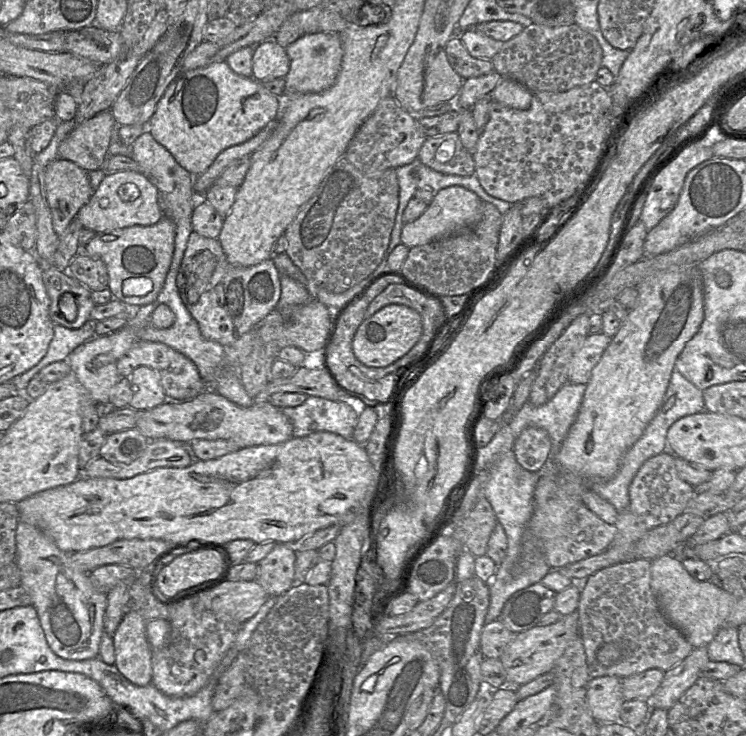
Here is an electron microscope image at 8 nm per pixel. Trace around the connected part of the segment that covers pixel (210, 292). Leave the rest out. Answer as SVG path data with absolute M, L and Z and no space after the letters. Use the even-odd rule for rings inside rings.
M192 231L189 236L182 263L176 277L176 285L178 291L181 292L180 297L182 297L181 299L184 305L186 306L191 316L198 323L202 336L209 341L219 343L223 347L233 345L233 343L236 342L239 338L250 332L256 324L258 324L268 314L276 309L276 306L281 297L280 272L274 265L272 259L267 259L257 265L250 267L242 267L230 264L218 238L207 238L194 231ZM204 250L209 250L214 255L216 260L216 267L209 283L207 284L204 292L200 295L198 301L195 304L191 304L187 297L186 283L189 273L194 273L195 256Z

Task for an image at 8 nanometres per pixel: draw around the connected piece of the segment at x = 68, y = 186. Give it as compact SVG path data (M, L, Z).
M56 158L44 170L44 187L53 229L60 236L93 193L88 172L71 161Z

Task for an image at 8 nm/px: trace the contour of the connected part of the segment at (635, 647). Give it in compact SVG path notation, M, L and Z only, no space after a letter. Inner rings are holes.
M638 559L601 569L581 586L579 635L589 676L626 677L649 669L670 670L693 651L683 633L661 614L650 586L651 561Z

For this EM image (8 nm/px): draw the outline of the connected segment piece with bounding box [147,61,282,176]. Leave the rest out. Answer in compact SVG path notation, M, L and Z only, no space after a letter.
M226 61L216 62L192 71L182 70L158 102L147 129L186 171L197 176L205 172L225 149L254 137L279 116L281 109L281 97L269 92L261 82L235 73Z

